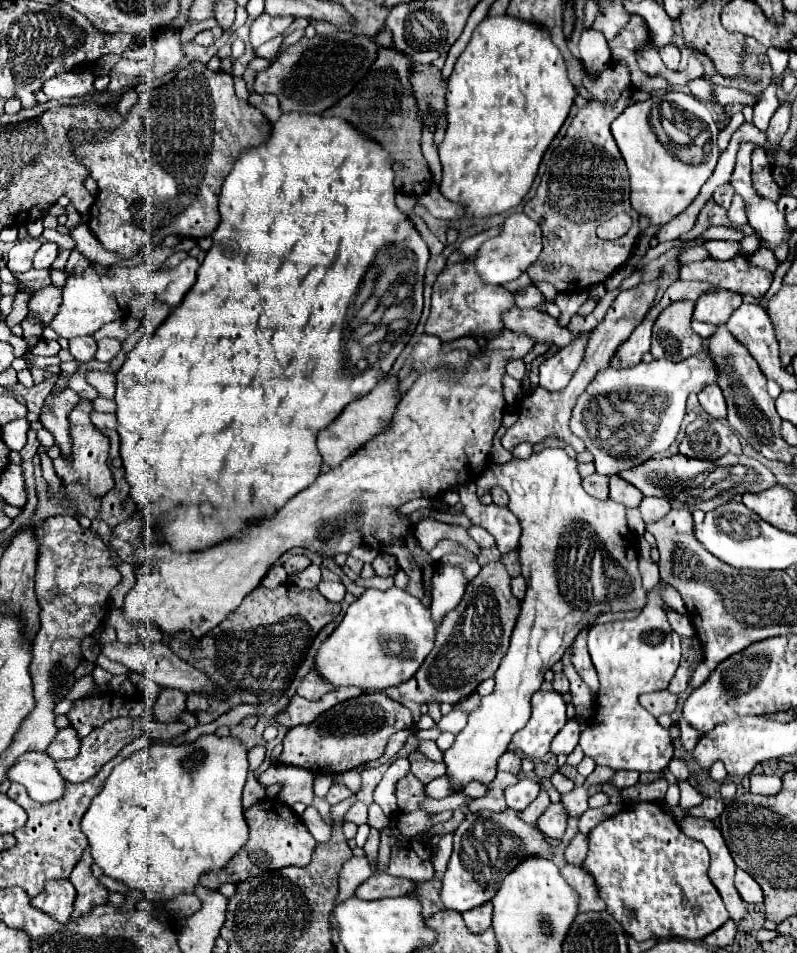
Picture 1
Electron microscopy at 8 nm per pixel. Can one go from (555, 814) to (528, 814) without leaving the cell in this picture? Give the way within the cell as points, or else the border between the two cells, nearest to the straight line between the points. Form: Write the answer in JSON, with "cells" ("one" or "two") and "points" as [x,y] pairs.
{"cells":"two","points":[[536,824],[537,820],[541,817],[541,814],[550,806],[550,803]]}

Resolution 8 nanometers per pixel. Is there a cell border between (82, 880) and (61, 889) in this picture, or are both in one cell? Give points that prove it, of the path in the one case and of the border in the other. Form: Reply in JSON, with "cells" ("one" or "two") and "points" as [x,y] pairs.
{"cells":"two","points":[[69,877],[72,880],[73,886],[75,886],[75,888],[77,889],[77,899],[75,900],[73,913],[71,914],[70,919]]}

